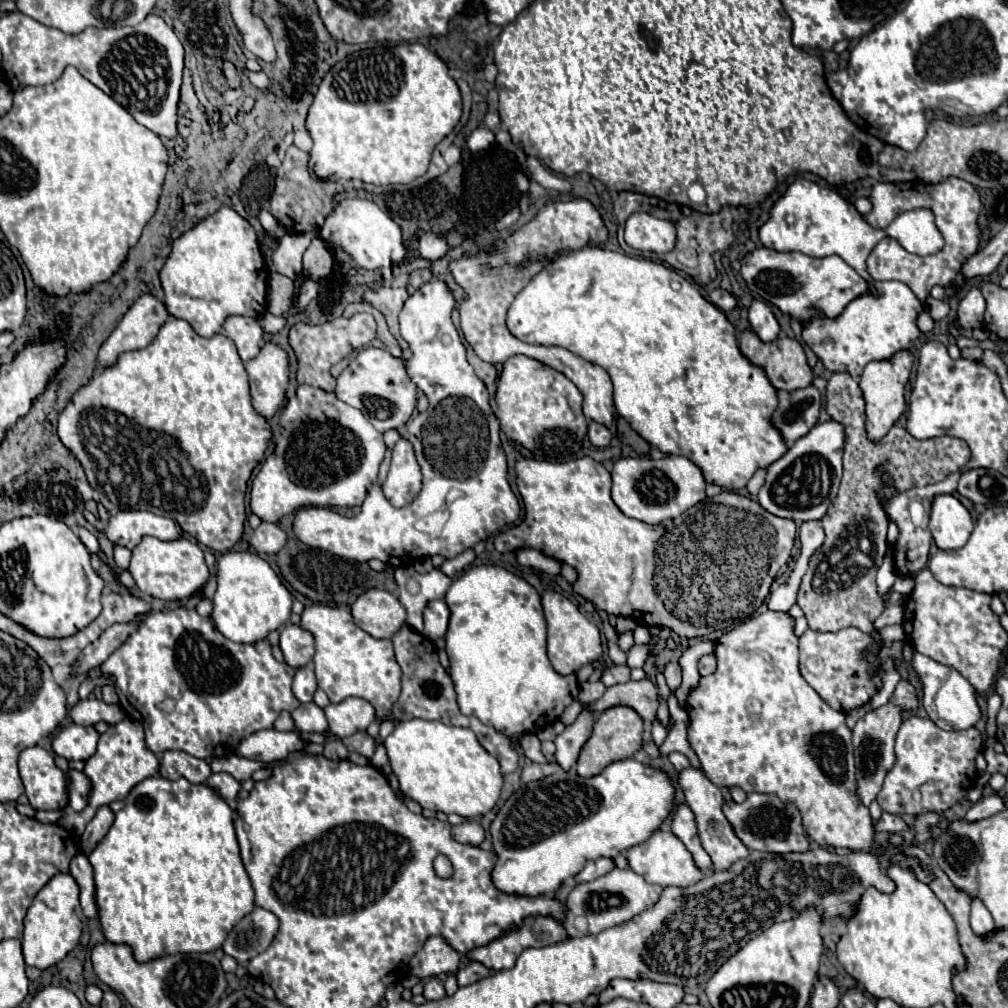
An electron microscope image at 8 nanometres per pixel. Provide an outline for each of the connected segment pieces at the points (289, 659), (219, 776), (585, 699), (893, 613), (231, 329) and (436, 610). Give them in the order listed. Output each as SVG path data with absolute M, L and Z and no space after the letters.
M286 624L280 630L280 650L284 654L284 662L292 668L302 668L312 662L314 654L314 638L306 630L296 624Z
M216 772L208 778L208 784L210 786L216 786L216 790L220 790L220 796L232 806L236 808L236 802L238 802L238 792L242 790L240 784L234 780L232 774L226 774L226 772Z
M588 680L588 682L582 682L580 684L578 698L580 698L582 704L588 704L588 702L598 700L604 692L606 692L606 686L600 680Z
M892 604L886 606L886 610L872 622L874 632L880 632L882 628L892 624L902 624L902 612L904 612L904 606L892 606Z
M232 316L224 324L224 330L226 330L226 336L234 340L242 362L252 360L265 343L262 326L254 318Z
M432 600L424 608L424 636L428 640L442 638L446 634L450 620L450 610L444 600Z

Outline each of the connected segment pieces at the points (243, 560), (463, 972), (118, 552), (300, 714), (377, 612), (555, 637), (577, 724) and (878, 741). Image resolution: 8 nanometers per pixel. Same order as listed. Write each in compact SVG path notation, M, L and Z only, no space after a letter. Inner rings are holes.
M228 552L218 560L218 572L216 572L216 580L218 580L218 588L216 594L212 598L214 610L210 614L216 630L226 636L232 642L256 642L268 636L270 630L280 628L282 624L288 622L290 618L290 608L292 608L292 596L286 590L286 586L280 582L280 578L276 576L276 572L270 568L270 564L266 560L262 560L258 554L250 554L250 552Z
M470 962L466 968L460 968L456 972L456 980L458 980L458 986L468 986L468 984L474 984L482 978L486 978L490 974L490 970L480 964L480 962Z
M114 546L114 560L118 570L126 570L130 564L130 550L124 550L122 546Z
M314 702L300 704L292 712L292 718L294 718L296 730L300 730L300 732L324 732L324 730L328 730L324 710L318 708Z
M368 590L352 604L354 622L372 638L392 638L406 624L406 610L386 590Z
M546 590L542 594L542 610L548 624L548 658L558 674L570 674L578 672L584 664L596 662L602 656L602 644L600 644L600 632L598 628L588 622L576 604L572 604L566 596Z
M586 708L580 712L580 716L574 720L574 724L570 724L562 734L556 736L554 744L556 744L556 762L562 770L570 770L580 752L582 746L588 742L590 734L592 734L592 726L594 726L594 716L590 712L586 712Z
M900 682L886 706L864 714L856 722L856 726L852 730L852 734L854 734L852 744L854 744L854 758L856 758L856 786L858 786L860 802L864 806L870 806L876 800L878 792L882 790L884 778L892 768L892 762L894 762L894 738L896 738L896 730L900 728L900 722L904 718L902 712L914 710L916 706L918 706L918 698L916 698L914 686L910 682Z

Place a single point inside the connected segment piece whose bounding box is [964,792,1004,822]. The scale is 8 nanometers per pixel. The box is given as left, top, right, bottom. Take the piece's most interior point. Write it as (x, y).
(984, 808)

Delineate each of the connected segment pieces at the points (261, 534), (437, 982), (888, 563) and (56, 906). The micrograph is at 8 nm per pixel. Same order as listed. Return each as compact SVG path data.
M262 522L252 536L252 546L258 554L276 554L286 544L286 532L272 522Z
M430 978L428 982L426 982L426 986L424 986L424 998L426 1000L440 1000L440 998L444 998L446 994L444 994L444 982L440 980L440 978Z
M888 548L886 556L884 556L884 562L878 568L878 580L876 580L878 596L884 598L890 592L890 588L894 586L894 582L896 582L896 572L894 572L894 566L892 566L892 552Z
M56 874L32 900L24 918L22 954L26 966L46 970L60 962L80 940L82 908L78 902L78 884L70 874Z

